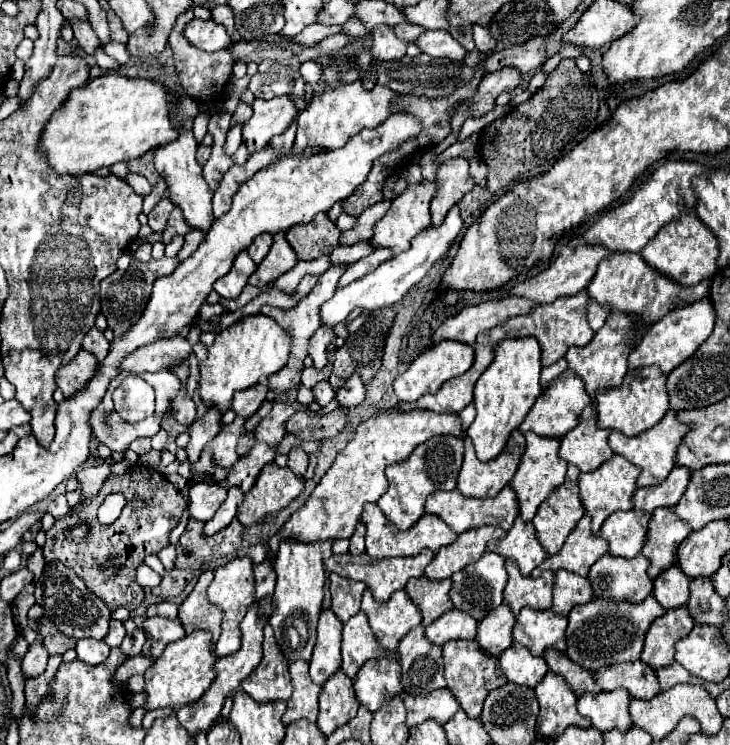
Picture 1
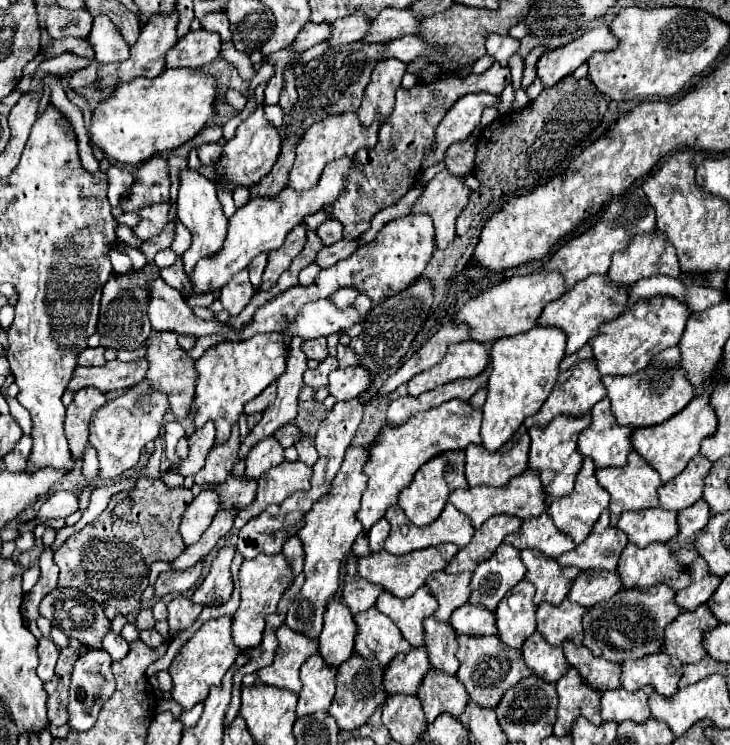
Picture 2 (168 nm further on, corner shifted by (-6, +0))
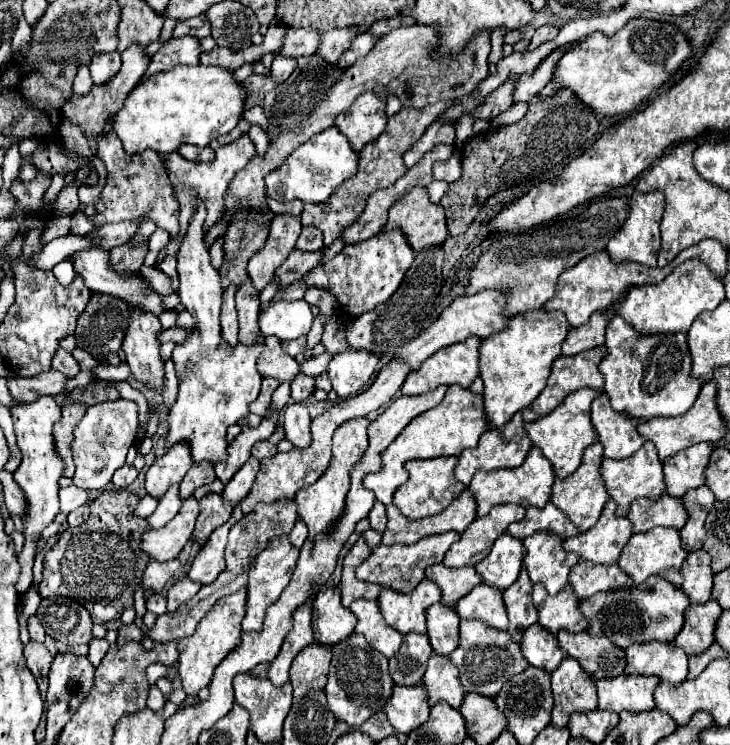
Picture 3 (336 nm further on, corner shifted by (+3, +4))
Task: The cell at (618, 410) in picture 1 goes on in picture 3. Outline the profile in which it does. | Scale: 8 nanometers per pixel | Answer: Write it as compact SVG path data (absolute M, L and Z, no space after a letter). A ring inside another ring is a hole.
M613 316L611 324L607 326L605 346L609 354L599 364L599 370L605 376L605 394L611 400L611 408L617 412L625 412L631 414L633 418L645 418L645 420L651 420L655 416L681 416L693 406L693 400L699 396L699 390L705 384L703 380L691 378L691 352L687 348L687 334L679 332L667 336L639 336L639 332L635 332L635 328L631 328L621 316ZM659 358L665 360L659 364L655 362Z

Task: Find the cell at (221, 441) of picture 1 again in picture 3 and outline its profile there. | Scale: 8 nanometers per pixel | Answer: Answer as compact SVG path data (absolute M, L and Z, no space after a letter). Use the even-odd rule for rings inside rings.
M201 462L197 466L191 466L191 470L185 474L185 478L179 484L181 500L191 498L195 488L199 488L203 484L211 484L213 480L215 480L215 472L213 472L213 466L209 462Z

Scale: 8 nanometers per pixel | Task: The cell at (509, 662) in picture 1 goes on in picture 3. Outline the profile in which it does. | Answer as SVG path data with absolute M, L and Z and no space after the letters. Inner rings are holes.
M533 624L531 628L527 628L527 632L523 634L521 648L523 648L523 656L531 666L543 668L547 672L553 672L567 656L559 648L557 636L543 630L541 624Z

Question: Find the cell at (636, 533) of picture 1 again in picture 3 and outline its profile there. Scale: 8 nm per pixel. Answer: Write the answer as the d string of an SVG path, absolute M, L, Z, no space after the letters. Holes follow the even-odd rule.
M663 492L659 500L635 500L627 518L633 522L633 532L647 532L655 526L681 530L687 522L687 510L679 498Z

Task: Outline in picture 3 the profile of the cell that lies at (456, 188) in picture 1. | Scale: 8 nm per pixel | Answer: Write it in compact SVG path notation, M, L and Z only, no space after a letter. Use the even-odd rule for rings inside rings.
M421 186L413 188L389 208L389 218L383 232L393 230L393 226L407 236L407 242L415 252L427 246L443 244L449 234L445 226L445 210L431 204L427 190Z

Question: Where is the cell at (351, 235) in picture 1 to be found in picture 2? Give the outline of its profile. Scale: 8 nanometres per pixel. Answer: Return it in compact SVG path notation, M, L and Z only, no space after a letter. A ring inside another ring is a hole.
M340 240L336 244L330 244L330 246L324 246L324 252L318 254L316 258L316 264L320 264L322 268L330 268L332 264L348 258L352 252L358 250L358 240Z

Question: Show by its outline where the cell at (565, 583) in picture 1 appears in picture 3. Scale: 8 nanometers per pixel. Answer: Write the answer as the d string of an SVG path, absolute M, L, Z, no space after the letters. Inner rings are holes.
M579 562L571 574L569 584L573 586L575 594L585 600L597 592L607 592L615 588L631 588L631 576L627 576L617 564L603 566L603 564L591 564L591 562Z

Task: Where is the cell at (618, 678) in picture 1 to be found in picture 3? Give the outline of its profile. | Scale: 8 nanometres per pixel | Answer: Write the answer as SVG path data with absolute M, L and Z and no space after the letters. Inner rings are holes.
M663 642L635 644L627 648L627 674L659 676L665 682L681 684L687 678L687 654L683 648Z

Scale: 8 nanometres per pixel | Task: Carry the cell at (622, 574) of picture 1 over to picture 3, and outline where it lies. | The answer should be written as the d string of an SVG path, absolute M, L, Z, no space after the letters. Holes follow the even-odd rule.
M653 528L651 532L645 532L645 534L633 534L631 540L627 542L627 546L623 548L617 564L619 564L619 568L623 568L623 572L627 572L633 578L635 584L641 584L649 576L657 574L657 576L673 582L675 586L681 586L681 564L685 558L687 558L687 550L681 546L679 530Z

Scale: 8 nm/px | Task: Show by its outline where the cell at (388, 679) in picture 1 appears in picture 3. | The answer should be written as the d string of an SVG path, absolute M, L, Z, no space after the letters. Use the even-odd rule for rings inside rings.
M405 634L401 648L395 652L393 658L389 658L389 674L395 684L419 684L431 654L433 652L427 634Z

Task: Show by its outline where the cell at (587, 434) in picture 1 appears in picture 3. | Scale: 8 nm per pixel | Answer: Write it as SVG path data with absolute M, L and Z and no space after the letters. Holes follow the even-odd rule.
M599 396L591 404L591 422L599 434L599 442L603 444L605 458L627 458L631 456L645 440L637 432L637 424L645 420L631 420L631 416L619 416L607 400L607 396Z

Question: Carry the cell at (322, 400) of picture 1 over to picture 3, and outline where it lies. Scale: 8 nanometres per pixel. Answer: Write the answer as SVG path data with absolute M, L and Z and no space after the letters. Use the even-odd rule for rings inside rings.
M345 350L337 354L329 362L329 380L333 384L333 390L341 396L355 396L363 390L363 386L369 382L369 378L375 372L375 366L379 362L379 356L367 350Z

